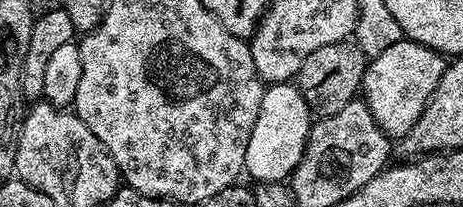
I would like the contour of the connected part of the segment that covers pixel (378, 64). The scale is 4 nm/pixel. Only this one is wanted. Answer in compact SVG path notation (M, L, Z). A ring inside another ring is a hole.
M408 39L387 47L383 55L372 58L366 64L359 93L371 115L375 115L375 123L390 139L407 136L415 126L443 78L446 66L447 61L442 54Z

